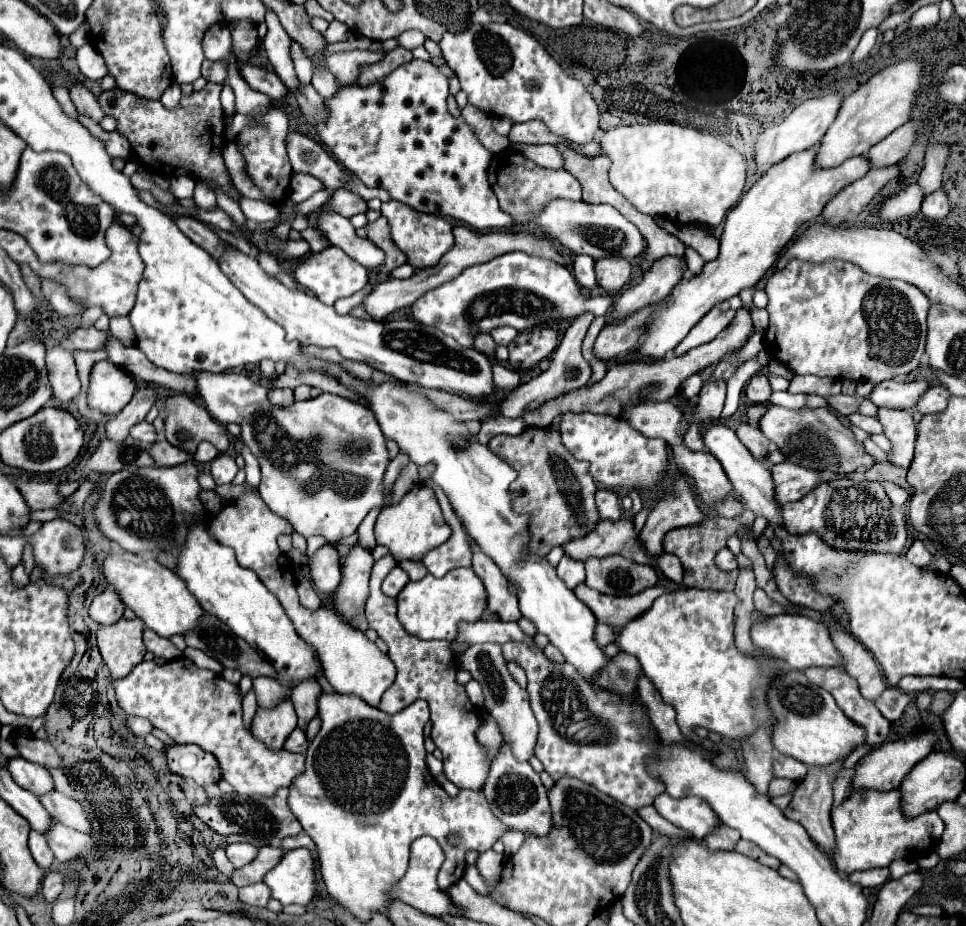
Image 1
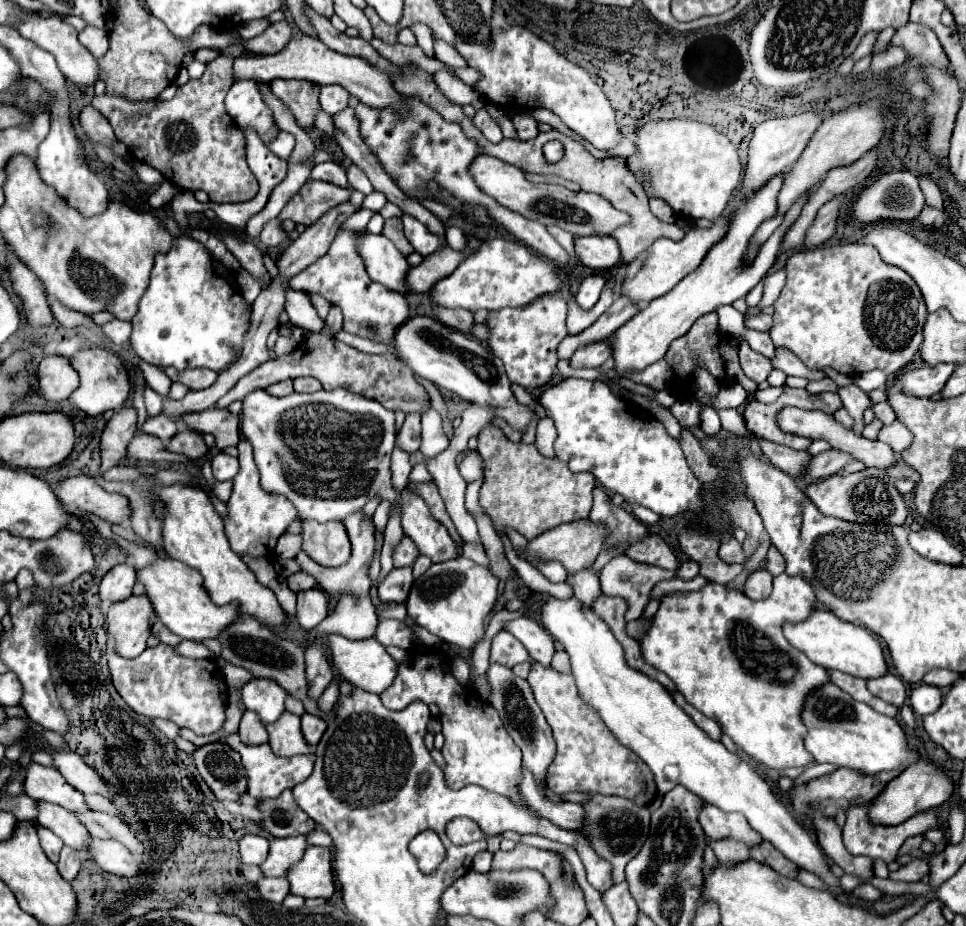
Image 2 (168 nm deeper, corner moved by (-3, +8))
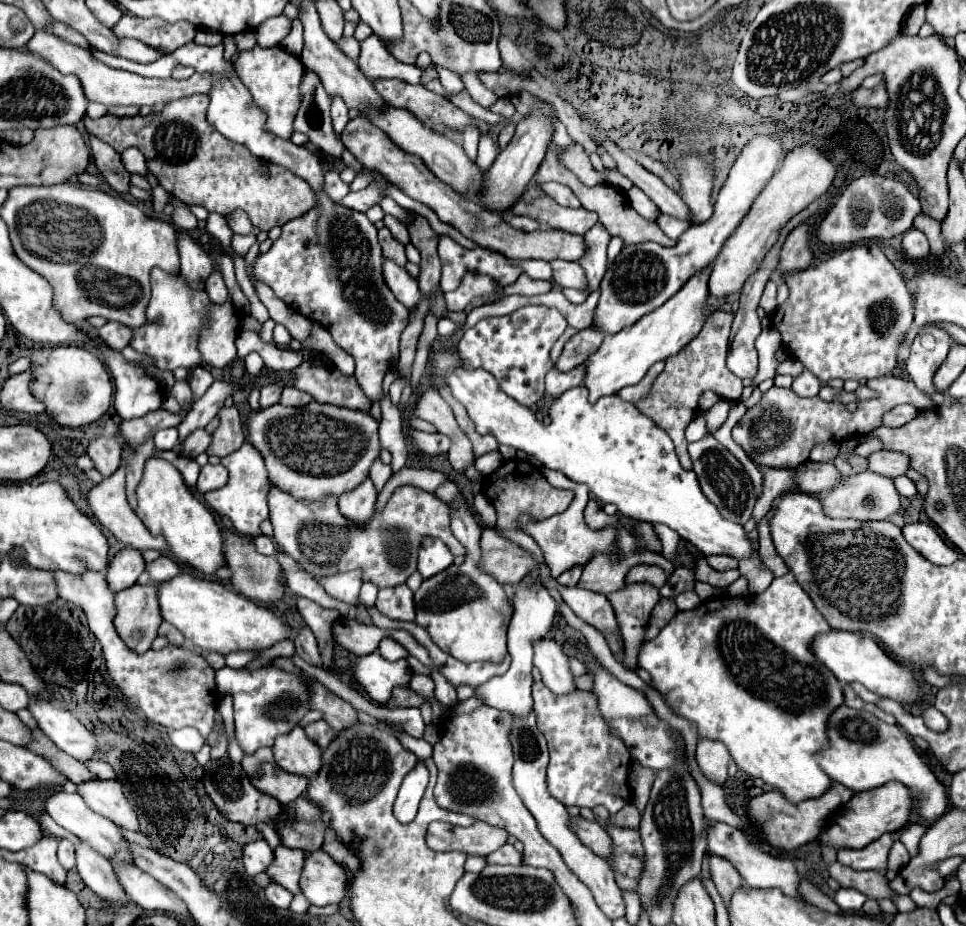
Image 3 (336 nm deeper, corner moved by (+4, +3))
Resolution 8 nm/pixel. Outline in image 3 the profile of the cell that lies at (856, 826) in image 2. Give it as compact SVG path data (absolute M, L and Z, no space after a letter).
M885 833L883 837L879 837L877 841L869 843L863 849L837 849L837 861L841 861L841 865L847 865L851 869L887 869L887 855L889 849L893 845L893 837L889 833Z

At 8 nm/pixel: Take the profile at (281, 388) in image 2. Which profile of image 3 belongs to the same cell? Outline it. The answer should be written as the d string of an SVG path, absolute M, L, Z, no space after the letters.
M275 383L261 387L261 397L259 397L261 407L271 407L271 405L279 403L281 391L283 391L283 387L281 387L281 385L275 385Z

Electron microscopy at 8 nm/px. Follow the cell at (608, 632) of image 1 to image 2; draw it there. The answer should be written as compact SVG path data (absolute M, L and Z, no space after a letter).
M628 556L612 558L600 572L600 586L602 592L608 596L620 596L628 602L628 612L624 614L626 620L638 620L644 608L650 602L652 588L662 582L674 578L674 572L638 564Z

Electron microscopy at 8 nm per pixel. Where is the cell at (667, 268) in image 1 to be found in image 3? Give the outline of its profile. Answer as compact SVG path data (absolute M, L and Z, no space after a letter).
M595 327L579 331L577 335L573 335L565 343L563 353L561 353L561 357L559 357L555 367L561 369L561 371L569 371L569 369L585 363L587 357L599 349L599 345L603 343L603 337L605 335L599 329L595 329Z

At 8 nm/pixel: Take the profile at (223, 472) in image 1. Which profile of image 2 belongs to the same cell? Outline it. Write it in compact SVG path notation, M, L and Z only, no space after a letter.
M220 452L212 458L212 474L218 482L222 480L232 480L238 474L238 460Z

